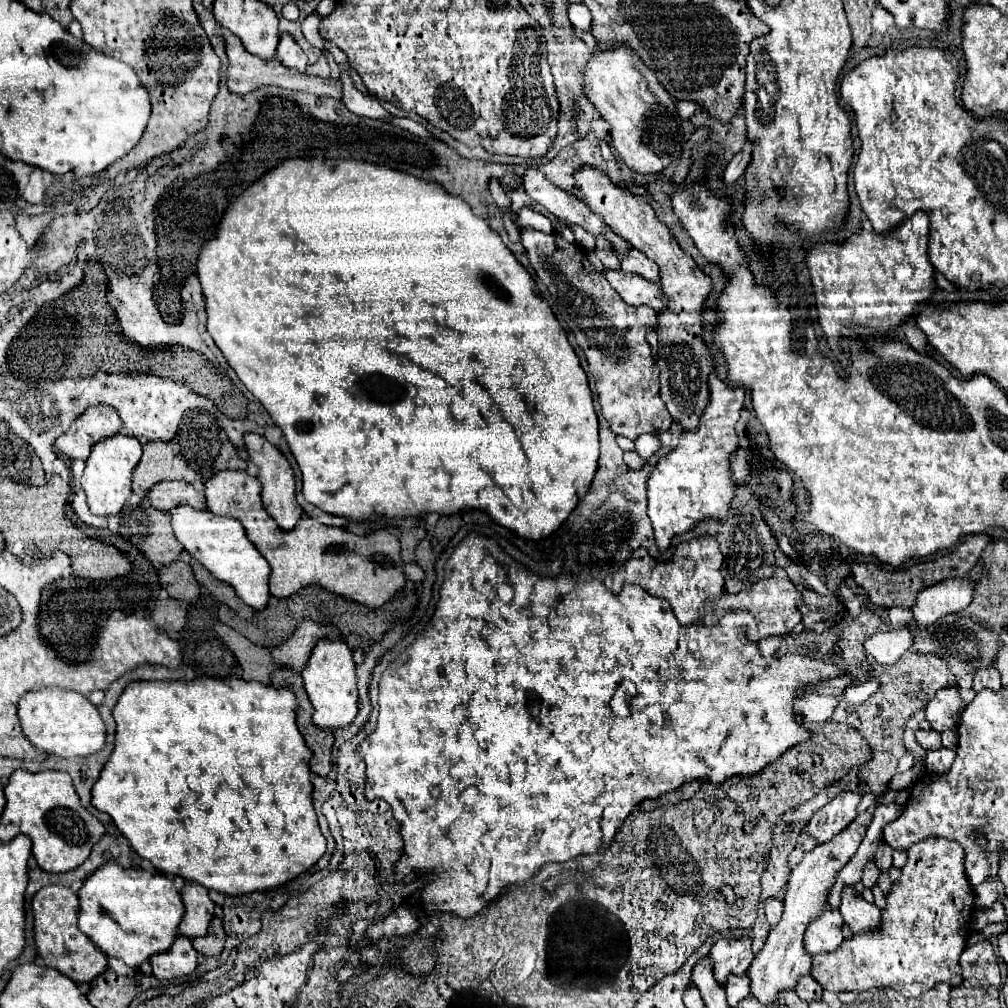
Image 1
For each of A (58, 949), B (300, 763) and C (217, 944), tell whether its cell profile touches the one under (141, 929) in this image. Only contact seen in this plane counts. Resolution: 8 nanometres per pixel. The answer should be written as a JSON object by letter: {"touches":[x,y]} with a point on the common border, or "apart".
{"A":{"touches":[83,932]},"B":{"touches":[165,873]},"C":"apart"}

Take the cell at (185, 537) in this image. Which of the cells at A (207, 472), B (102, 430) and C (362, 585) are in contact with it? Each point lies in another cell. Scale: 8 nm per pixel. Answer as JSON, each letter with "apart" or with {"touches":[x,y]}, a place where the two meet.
{"A":"apart","B":"apart","C":{"touches":[249,541]}}

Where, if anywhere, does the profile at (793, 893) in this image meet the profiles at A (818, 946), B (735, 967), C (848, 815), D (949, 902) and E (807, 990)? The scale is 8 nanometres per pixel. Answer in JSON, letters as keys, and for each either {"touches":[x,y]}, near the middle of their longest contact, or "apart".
{"A":{"touches":[805,931]},"B":{"touches":[749,965]},"C":{"touches":[840,831]},"D":{"touches":[811,964]},"E":{"touches":[800,978]}}

